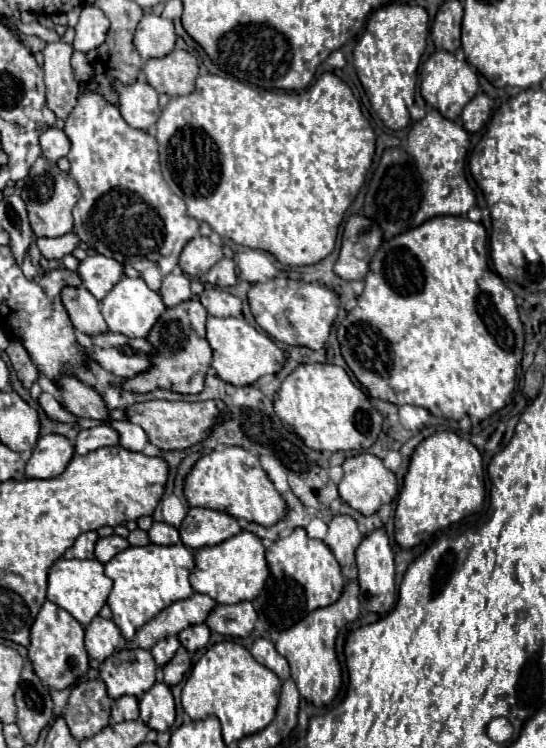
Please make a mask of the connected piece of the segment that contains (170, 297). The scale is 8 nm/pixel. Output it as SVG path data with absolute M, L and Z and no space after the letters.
M178 270L170 272L170 276L166 276L162 280L160 296L162 296L166 306L176 306L176 304L180 304L184 300L190 300L190 296L192 296L190 280L182 272L178 272Z

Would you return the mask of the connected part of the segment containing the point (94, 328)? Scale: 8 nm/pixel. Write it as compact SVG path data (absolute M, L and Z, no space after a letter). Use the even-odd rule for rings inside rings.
M66 286L60 292L62 304L76 330L84 334L108 332L108 326L100 314L98 300L84 286Z

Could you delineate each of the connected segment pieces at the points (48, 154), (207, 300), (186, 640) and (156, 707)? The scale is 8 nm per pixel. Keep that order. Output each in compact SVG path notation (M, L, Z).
M48 128L46 132L40 134L40 146L42 146L42 156L56 162L58 158L66 156L70 150L70 140L66 134L58 128Z
M206 288L200 294L200 302L202 306L208 310L208 314L212 316L240 316L242 314L242 302L232 296L226 290L220 288Z
M194 624L194 626L188 626L184 628L180 634L178 634L178 640L180 644L188 650L188 652L194 652L198 648L204 648L210 640L210 630L206 628L206 624Z
M156 682L140 698L140 718L156 732L166 732L174 724L174 698L164 682Z

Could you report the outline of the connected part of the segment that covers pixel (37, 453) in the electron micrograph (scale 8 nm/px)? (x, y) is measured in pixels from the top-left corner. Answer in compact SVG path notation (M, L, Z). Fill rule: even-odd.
M46 434L38 440L26 464L28 478L56 478L74 456L74 444L62 434Z

